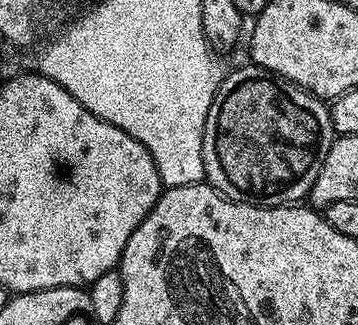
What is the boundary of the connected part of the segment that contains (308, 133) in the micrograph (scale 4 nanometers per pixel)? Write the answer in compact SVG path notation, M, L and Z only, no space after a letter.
M253 63L239 69L231 68L223 77L212 107L206 113L202 162L205 180L213 189L232 201L245 201L247 205L273 207L301 202L316 183L324 159L336 136L332 127L330 110L323 98L314 96L307 89L293 85L288 79Z

